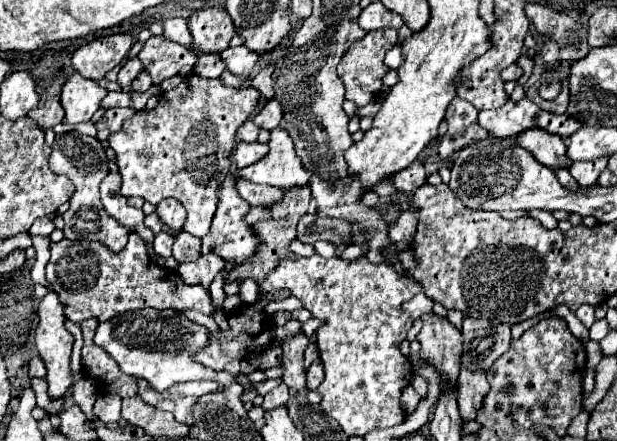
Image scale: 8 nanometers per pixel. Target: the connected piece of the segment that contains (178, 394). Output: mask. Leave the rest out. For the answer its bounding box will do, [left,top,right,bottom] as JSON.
[139,381,217,425]

